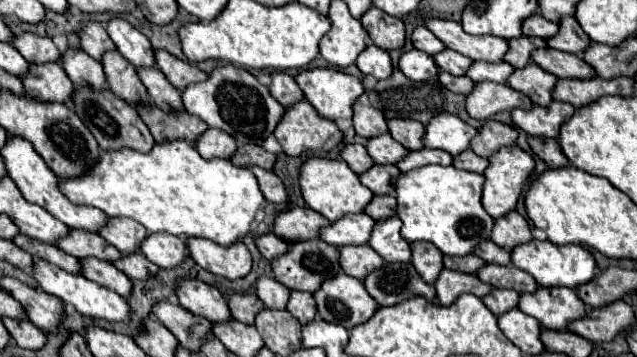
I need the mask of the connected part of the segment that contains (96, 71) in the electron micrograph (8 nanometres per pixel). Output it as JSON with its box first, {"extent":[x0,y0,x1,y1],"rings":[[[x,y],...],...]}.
{"extent":[62,47,106,91],"rings":[[[68,47],[62,53],[62,67],[66,71],[66,75],[72,79],[74,85],[90,85],[96,91],[106,87],[104,81],[104,71],[100,61],[92,59],[90,55],[86,55],[82,49],[72,49]]]}

